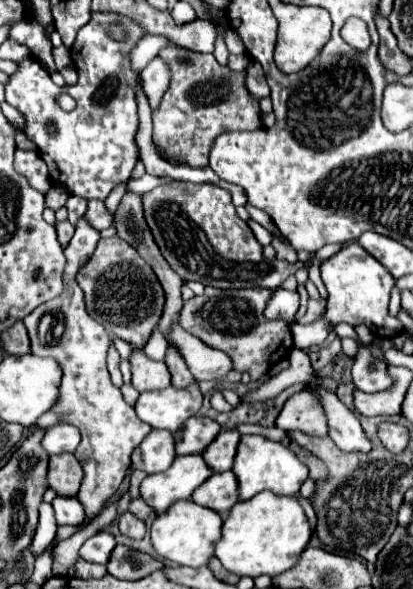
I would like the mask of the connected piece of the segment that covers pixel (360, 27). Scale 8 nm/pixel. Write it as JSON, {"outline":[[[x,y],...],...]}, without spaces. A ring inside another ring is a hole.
{"outline":[[[356,17],[348,19],[346,25],[342,27],[342,39],[344,39],[348,45],[356,47],[358,51],[368,49],[368,45],[370,45],[370,35],[368,35],[366,23],[360,21],[360,19],[356,19]]]}

